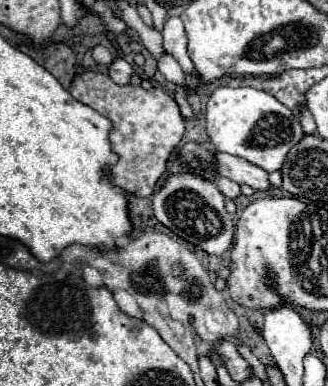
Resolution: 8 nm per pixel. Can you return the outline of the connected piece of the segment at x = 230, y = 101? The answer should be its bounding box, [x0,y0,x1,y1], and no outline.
[206,86,304,172]

